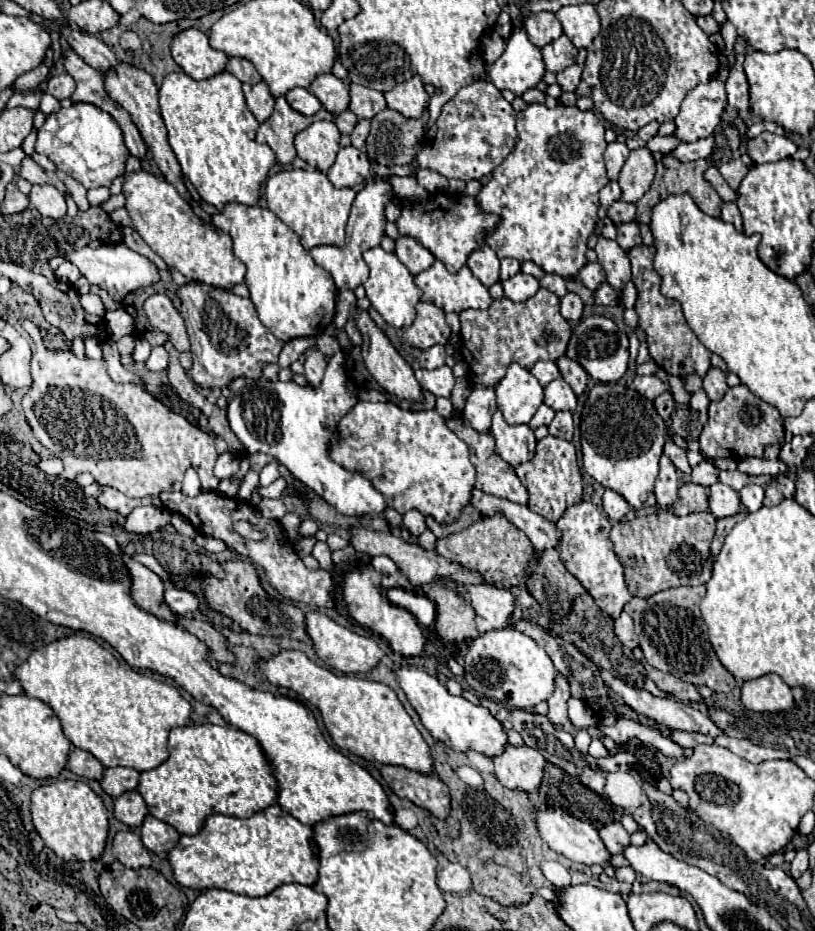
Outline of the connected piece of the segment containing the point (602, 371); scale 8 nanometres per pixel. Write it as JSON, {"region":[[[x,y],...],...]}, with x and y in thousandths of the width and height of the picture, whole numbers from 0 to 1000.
{"region":[[[720,338],[715,340],[706,351],[703,360],[698,364],[693,381],[698,386],[708,386],[708,390],[730,407],[737,411],[757,411],[767,398],[769,398],[769,388],[772,388],[772,364],[769,358],[762,356],[750,343],[740,338]]]}

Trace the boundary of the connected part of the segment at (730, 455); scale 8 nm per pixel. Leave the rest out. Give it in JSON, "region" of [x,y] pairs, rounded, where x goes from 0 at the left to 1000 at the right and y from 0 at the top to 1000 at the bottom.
{"region":[[[914,414],[894,416],[885,431],[870,435],[867,454],[860,461],[858,478],[860,484],[875,493],[892,491],[892,493],[912,493],[912,491],[934,491],[941,478],[948,478],[961,467],[961,454],[956,441],[931,426],[926,426]]]}

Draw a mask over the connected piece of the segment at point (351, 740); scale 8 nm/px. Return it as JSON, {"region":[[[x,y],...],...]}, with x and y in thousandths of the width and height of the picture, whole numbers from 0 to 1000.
{"region":[[[345,699],[330,710],[320,710],[318,719],[330,734],[352,738],[384,755],[409,792],[409,796],[448,817],[463,817],[472,822],[492,822],[512,830],[529,830],[531,813],[529,805],[509,781],[507,772],[487,751],[485,742],[470,734],[440,729],[433,725],[411,725],[404,719],[391,716],[369,699]]]}

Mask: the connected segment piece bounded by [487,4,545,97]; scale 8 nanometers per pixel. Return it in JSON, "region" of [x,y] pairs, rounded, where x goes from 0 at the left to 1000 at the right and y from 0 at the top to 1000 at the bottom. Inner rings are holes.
{"region":[[[621,4],[617,12],[625,14],[627,21],[632,24],[629,34],[625,44],[622,44],[622,50],[617,55],[617,59],[600,72],[598,81],[600,81],[600,87],[610,93],[610,96],[625,96],[629,98],[634,104],[642,102],[647,96],[654,96],[669,81],[669,68],[666,68],[666,61],[664,61],[664,55],[647,42],[647,35],[642,31],[642,27],[638,24],[638,11],[633,5]]]}

